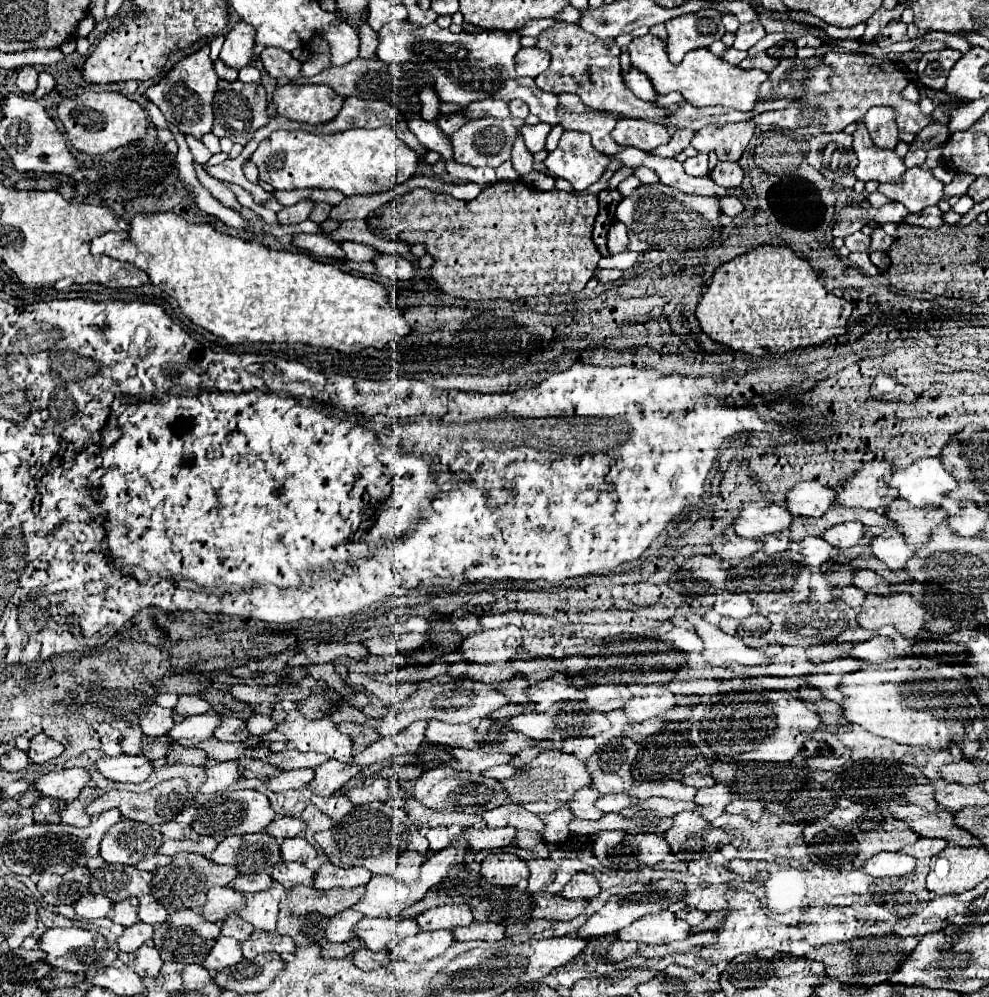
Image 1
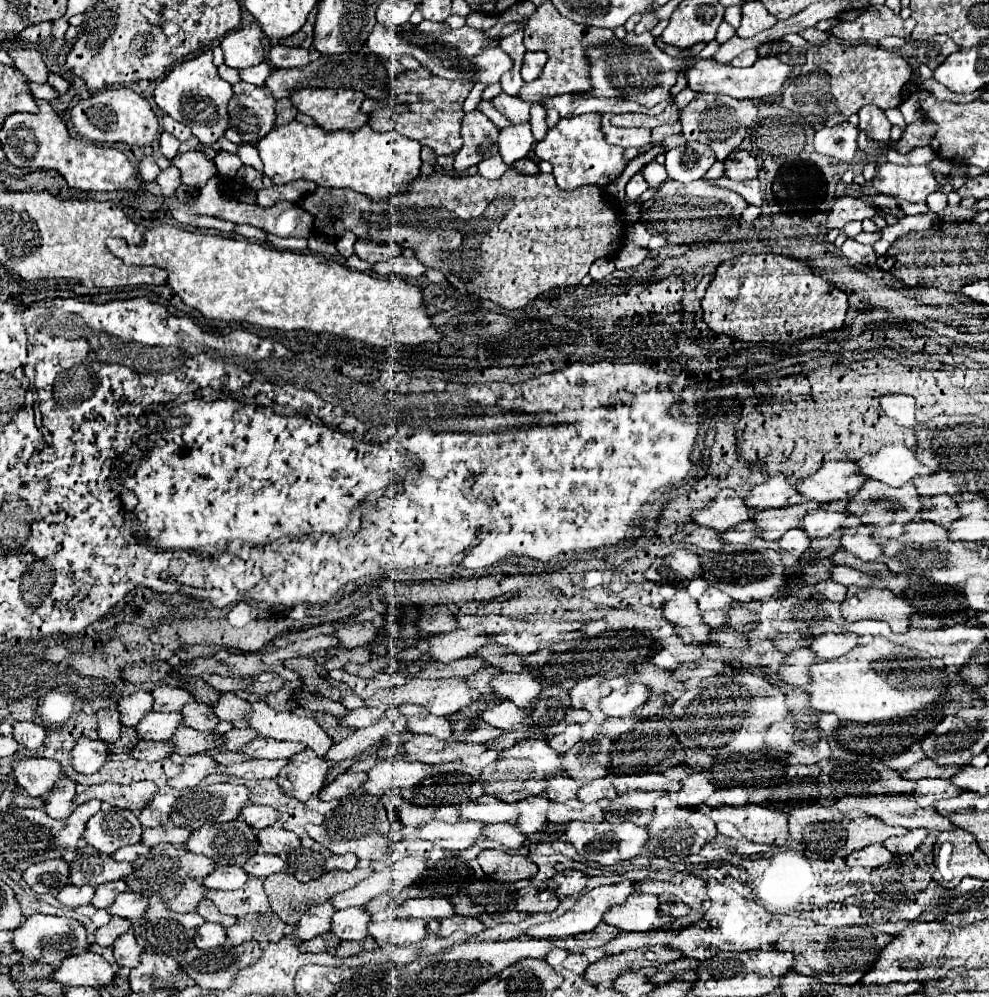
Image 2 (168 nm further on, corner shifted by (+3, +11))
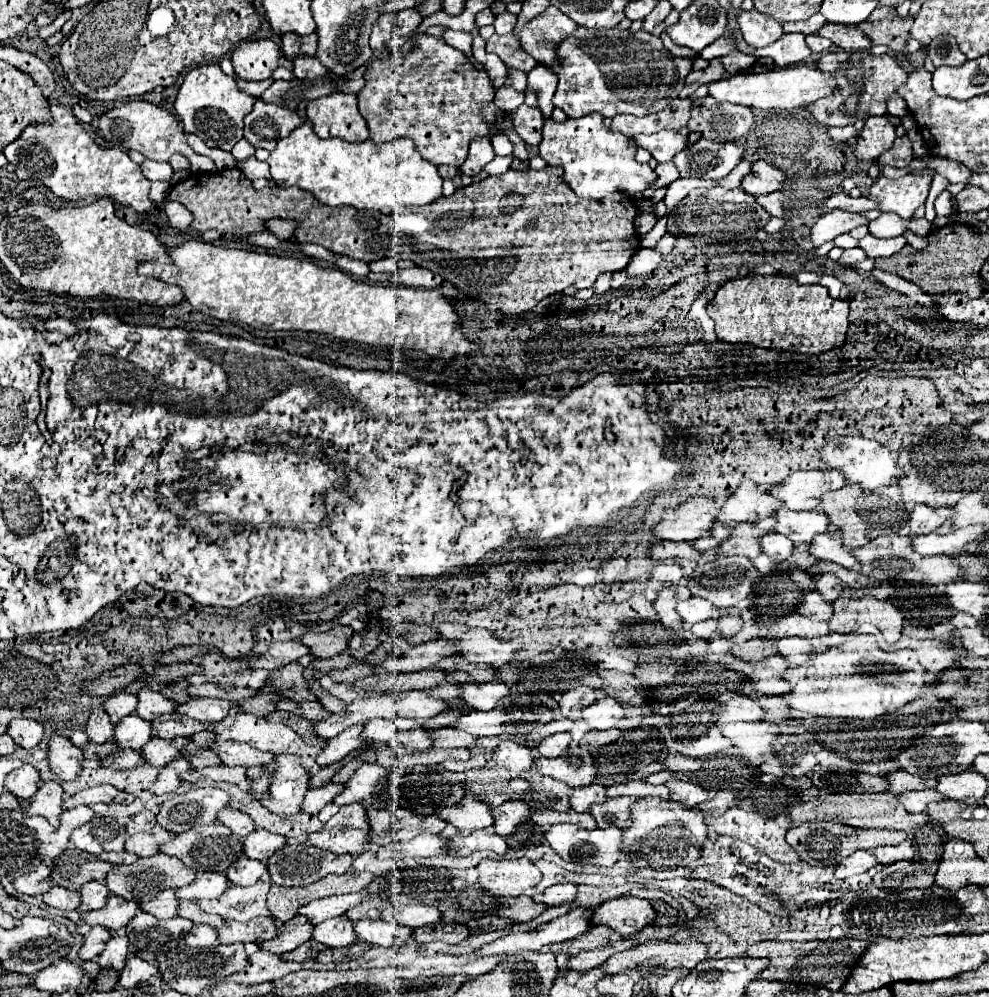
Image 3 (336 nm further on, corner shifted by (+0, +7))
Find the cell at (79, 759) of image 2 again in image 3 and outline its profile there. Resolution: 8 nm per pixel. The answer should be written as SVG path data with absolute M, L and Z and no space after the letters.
M52 736L50 740L50 768L60 780L74 780L82 772L84 752L64 736Z

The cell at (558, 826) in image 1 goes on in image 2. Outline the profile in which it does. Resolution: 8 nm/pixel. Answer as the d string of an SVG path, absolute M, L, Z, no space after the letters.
M529 796L521 802L517 802L517 810L519 810L519 816L515 820L515 826L523 832L523 834L535 834L539 832L537 826L539 826L539 820L543 818L545 814L545 802L539 798L539 796Z

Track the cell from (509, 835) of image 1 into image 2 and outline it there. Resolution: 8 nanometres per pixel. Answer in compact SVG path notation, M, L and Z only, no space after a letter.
M433 820L415 832L417 838L429 840L443 850L463 850L471 846L481 836L481 822L455 822L447 824L441 820Z

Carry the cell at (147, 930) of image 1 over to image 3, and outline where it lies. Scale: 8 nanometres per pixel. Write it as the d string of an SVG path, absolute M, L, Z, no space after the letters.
M94 926L90 930L90 934L86 934L86 942L80 948L80 958L82 960L94 960L106 946L106 942L110 940L112 932L104 926Z

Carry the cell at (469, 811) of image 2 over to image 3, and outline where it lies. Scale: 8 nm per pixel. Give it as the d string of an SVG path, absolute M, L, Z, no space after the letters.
M464 798L462 802L458 802L458 806L440 810L440 818L456 826L462 834L494 826L492 808L486 802L478 802L474 798Z

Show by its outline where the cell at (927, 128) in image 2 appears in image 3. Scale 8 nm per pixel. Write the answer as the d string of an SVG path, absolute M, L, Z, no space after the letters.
M902 136L902 138L896 138L894 146L890 150L886 150L884 154L880 154L878 160L882 164L890 164L890 166L902 168L902 166L908 166L912 158L914 158L914 154L912 154L912 142L910 142L908 136Z

